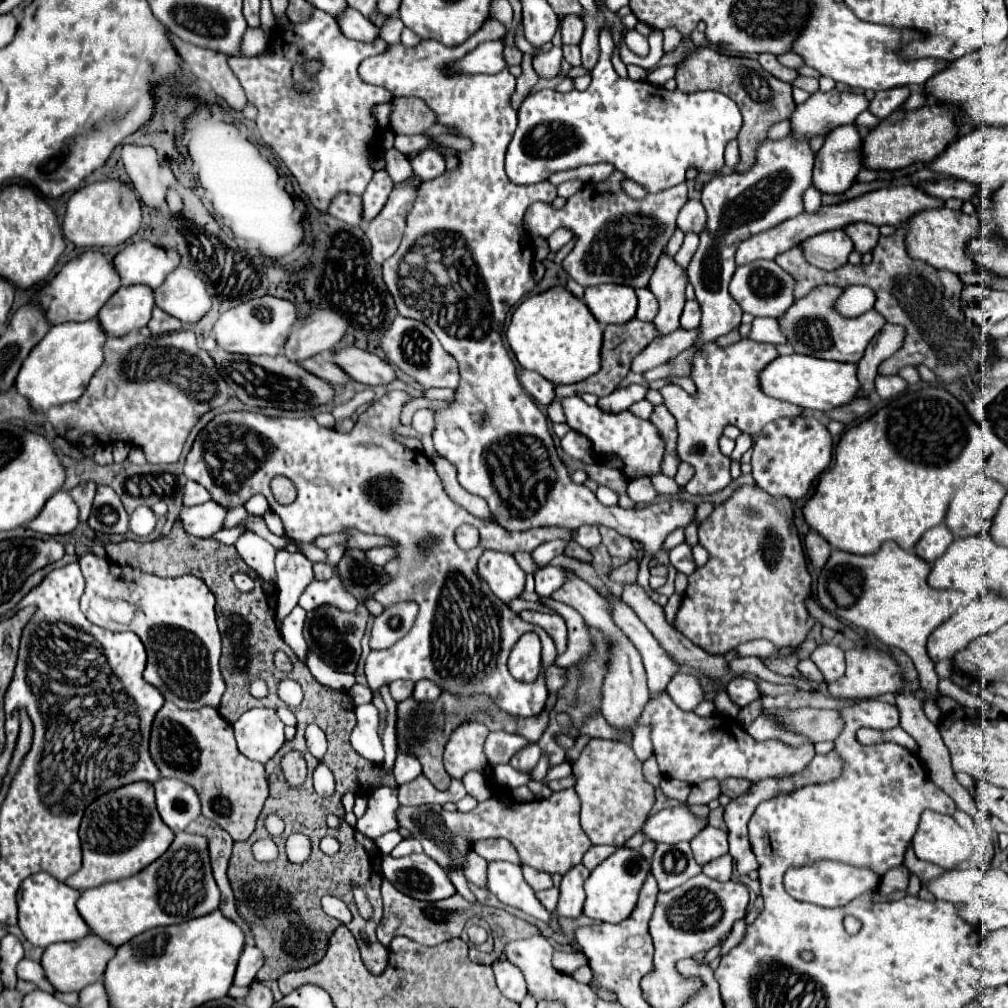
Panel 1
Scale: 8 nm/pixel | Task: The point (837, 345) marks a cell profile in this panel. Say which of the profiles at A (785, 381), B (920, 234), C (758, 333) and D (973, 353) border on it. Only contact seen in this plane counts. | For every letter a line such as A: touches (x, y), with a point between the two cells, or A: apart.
A: touches (824, 358)
B: apart
C: touches (782, 331)
D: touches (819, 286)

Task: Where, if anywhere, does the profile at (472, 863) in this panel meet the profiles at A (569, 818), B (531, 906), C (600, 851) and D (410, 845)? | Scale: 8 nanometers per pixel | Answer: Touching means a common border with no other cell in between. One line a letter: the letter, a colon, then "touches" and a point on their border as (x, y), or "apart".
A: touches (464, 858)
B: touches (486, 875)
C: apart
D: apart

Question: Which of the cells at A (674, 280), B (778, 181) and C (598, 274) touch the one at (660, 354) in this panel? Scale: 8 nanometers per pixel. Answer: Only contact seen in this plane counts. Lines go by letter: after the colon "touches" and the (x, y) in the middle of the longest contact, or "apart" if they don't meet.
A: touches (669, 333)
B: touches (675, 355)
C: apart

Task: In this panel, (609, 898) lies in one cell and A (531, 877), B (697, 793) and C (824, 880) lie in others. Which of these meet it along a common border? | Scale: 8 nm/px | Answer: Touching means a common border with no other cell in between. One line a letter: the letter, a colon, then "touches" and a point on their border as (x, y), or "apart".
A: apart
B: apart
C: apart

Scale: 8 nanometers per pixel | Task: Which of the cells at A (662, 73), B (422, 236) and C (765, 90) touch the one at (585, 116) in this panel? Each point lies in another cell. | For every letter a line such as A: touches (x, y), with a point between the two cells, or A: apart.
A: touches (654, 84)
B: touches (504, 160)
C: touches (723, 94)

